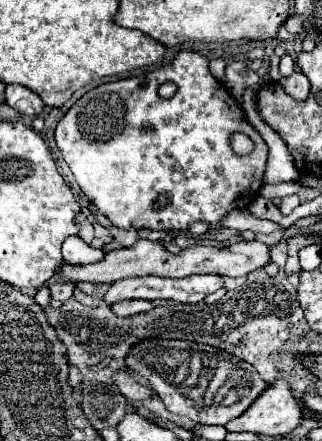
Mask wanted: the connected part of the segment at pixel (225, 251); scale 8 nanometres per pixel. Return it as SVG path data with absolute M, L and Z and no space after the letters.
M139 240L131 248L119 248L105 254L101 262L73 266L63 262L59 270L55 270L55 276L63 282L117 282L121 278L139 278L139 276L159 276L159 278L185 278L193 274L219 274L219 276L245 276L257 268L263 268L271 262L269 246L263 242L237 242L227 248L215 248L215 246L191 246L185 248L181 254L167 252L161 244L151 240Z

